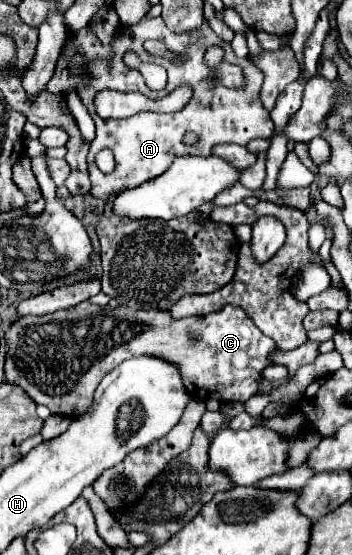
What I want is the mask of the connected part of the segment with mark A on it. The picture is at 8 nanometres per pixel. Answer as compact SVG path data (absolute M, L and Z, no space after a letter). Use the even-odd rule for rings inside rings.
M143 17L135 27L131 27L131 31L123 31L119 27L119 31L115 35L115 41L113 41L113 51L115 51L115 57L111 61L111 67L107 67L105 61L93 61L93 65L91 63L87 65L87 71L93 73L93 81L77 91L81 101L83 101L83 105L87 107L89 115L93 117L93 121L97 125L97 137L93 139L89 155L87 155L87 165L89 165L89 175L91 175L91 193L97 199L105 201L115 191L121 191L125 187L139 187L141 183L145 183L149 179L155 179L157 175L167 171L167 167L171 165L173 157L179 157L179 155L211 155L211 147L213 145L219 145L219 143L245 145L245 143L249 143L251 139L257 139L257 137L267 139L273 133L273 129L275 129L275 125L273 125L273 121L271 121L269 113L265 111L265 107L261 103L261 97L259 97L261 83L263 83L261 71L257 71L257 67L251 63L251 59L235 57L231 45L225 43L223 39L219 39L209 29L207 23L203 23L201 29L195 31L195 33L177 35L177 33L173 33L173 31L169 31L165 27L161 17L157 17L157 19ZM145 39L163 41L170 52L184 56L186 62L183 66L175 66L171 65L169 60L165 61L161 57L149 55L145 51L145 47L143 47ZM209 45L223 47L225 61L229 61L233 65L239 65L243 69L243 85L239 89L225 89L223 85L215 85L215 89L209 89L211 71L207 69L204 60L204 54ZM125 51L135 51L141 57L141 61L145 61L145 63L163 65L167 69L167 77L169 77L167 79L167 87L163 91L151 91L145 85L143 75L137 69L125 65L125 61L123 61ZM177 87L191 87L193 89L193 97L189 99L189 103L181 111L175 111L175 113L151 113L151 111L145 111L145 113L137 113L137 115L127 117L127 119L101 119L95 113L95 107L93 107L93 97L101 89L139 91L139 93L143 93L149 99L163 99L165 95L169 95ZM187 131L193 131L193 133L199 135L199 141L195 145L191 145L191 147L185 145L185 141L183 141ZM105 147L113 149L115 161L117 161L115 171L111 175L103 175L97 169L97 165L95 165L97 151L101 151Z

